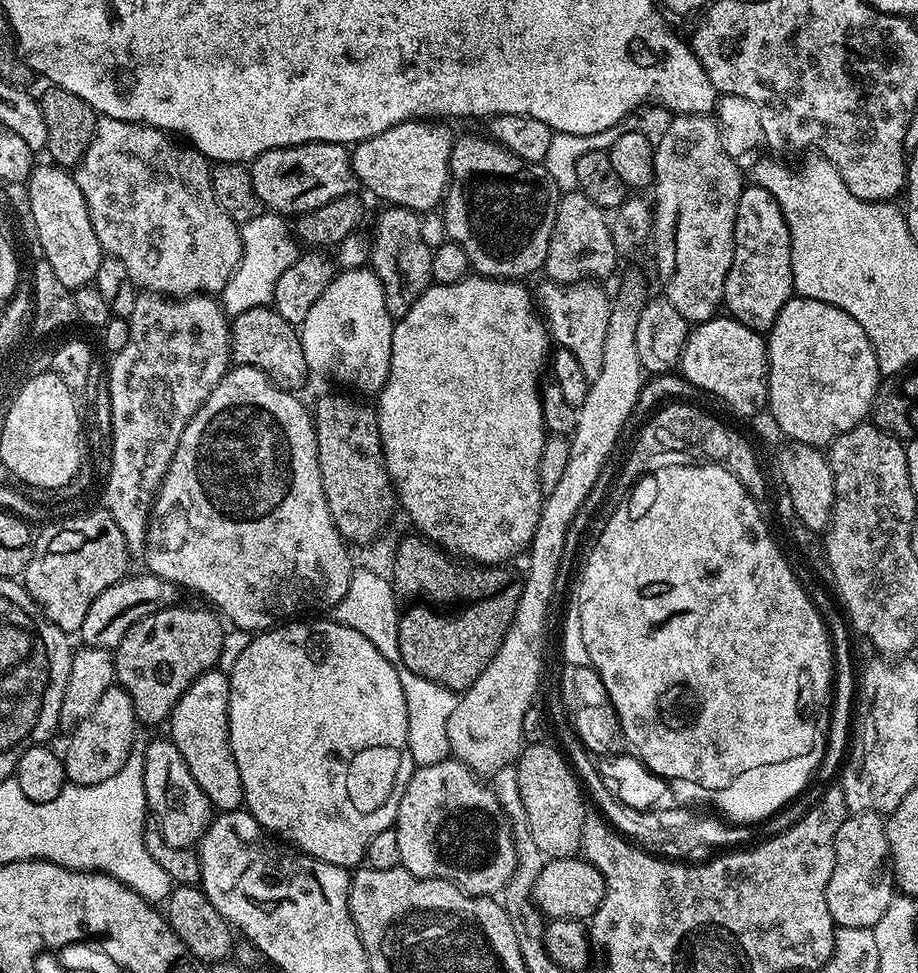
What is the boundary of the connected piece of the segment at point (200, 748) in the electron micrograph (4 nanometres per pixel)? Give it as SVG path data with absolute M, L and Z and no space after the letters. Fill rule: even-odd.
M220 670L204 672L178 698L172 707L170 739L182 754L194 782L206 794L213 809L220 812L234 812L243 805L244 787L234 762L234 754L228 741L228 693L230 680Z

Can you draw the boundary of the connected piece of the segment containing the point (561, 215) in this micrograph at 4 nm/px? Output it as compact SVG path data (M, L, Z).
M579 190L565 191L556 204L554 230L546 250L542 272L557 284L571 284L577 280L608 276L616 268L618 253L612 241L612 230L605 209L599 208Z

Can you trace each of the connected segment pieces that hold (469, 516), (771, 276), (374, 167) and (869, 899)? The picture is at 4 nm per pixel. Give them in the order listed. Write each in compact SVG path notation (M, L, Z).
M469 274L464 279L454 282L453 284L432 284L431 286L418 297L416 301L408 307L408 313L399 317L393 326L393 340L392 340L392 353L389 360L389 374L388 380L384 384L384 388L378 393L378 411L376 417L380 423L380 441L384 447L384 461L388 467L388 473L392 479L393 485L398 497L398 504L401 509L404 508L408 511L410 519L416 523L415 531L423 534L427 539L431 540L433 544L444 549L445 552L451 554L456 558L463 558L468 562L475 562L485 566L500 566L511 556L516 556L525 551L528 545L531 544L534 538L534 530L538 526L538 518L540 517L540 506L542 503L542 493L540 490L540 483L538 482L538 462L542 458L542 446L546 439L546 429L544 427L544 415L542 414L542 402L540 401L540 394L542 391L542 379L540 375L545 375L546 365L550 360L550 337L548 334L548 325L544 323L535 303L534 296L531 291L527 292L524 289L523 283L515 280L491 280L488 276L477 276L475 274Z
M749 183L738 198L734 258L726 274L723 307L731 319L764 334L772 329L782 306L786 306L793 295L792 243L782 206L778 206L770 190Z
M432 120L408 121L383 131L372 139L363 140L351 151L351 166L361 187L366 186L374 195L384 200L383 203L410 209L417 214L436 209L443 203L451 176L449 158L455 144L454 135L443 123Z
M853 812L838 826L838 834L834 838L834 874L830 874L830 886L826 886L826 906L830 906L832 923L841 928L872 928L882 918L886 906L890 906L890 898L894 895L894 880L889 872L890 857L888 854L888 825L885 817L878 812Z

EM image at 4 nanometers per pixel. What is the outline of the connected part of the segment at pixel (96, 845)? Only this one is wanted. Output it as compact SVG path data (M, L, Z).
M133 747L126 764L110 778L92 785L92 790L76 792L68 804L68 822L64 816L62 858L72 862L75 872L103 872L122 882L134 894L156 906L167 901L174 882L146 850L144 829L149 815L144 785L144 749Z

